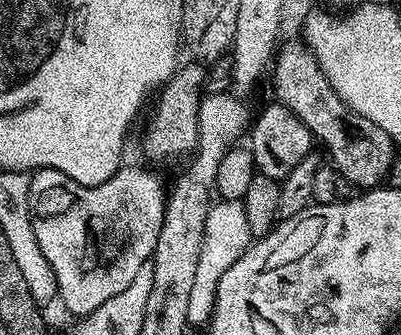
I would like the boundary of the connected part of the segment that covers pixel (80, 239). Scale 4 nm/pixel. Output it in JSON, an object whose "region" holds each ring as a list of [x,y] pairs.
{"region":[[[121,166],[120,170],[114,173],[114,177],[110,177],[110,181],[93,187],[87,187],[70,177],[66,177],[66,173],[58,169],[42,167],[38,171],[31,172],[28,208],[34,225],[34,237],[38,241],[38,249],[42,249],[42,257],[50,265],[51,276],[57,279],[56,294],[58,299],[64,302],[64,307],[70,314],[76,315],[75,317],[83,317],[94,313],[94,309],[98,309],[98,305],[104,305],[106,301],[110,301],[110,297],[118,297],[118,293],[122,293],[122,289],[126,289],[126,285],[130,285],[130,281],[134,281],[134,277],[138,277],[138,269],[142,269],[142,265],[151,260],[152,251],[156,248],[158,233],[162,229],[162,221],[164,220],[165,202],[166,183],[164,187],[163,181],[154,172],[143,171],[140,167]]]}

